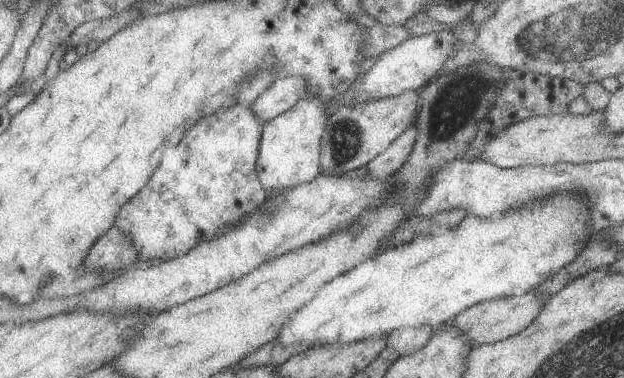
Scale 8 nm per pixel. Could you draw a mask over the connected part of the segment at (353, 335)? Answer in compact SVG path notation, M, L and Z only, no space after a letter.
M554 194L554 196L550 196L550 198L540 198L540 200L534 200L534 202L526 204L528 208L526 208L526 206L518 206L518 208L522 208L522 210L514 210L514 208L510 208L512 212L506 210L506 214L500 216L498 220L480 220L478 216L466 215L460 220L459 224L456 224L456 228L454 228L453 225L444 226L444 228L436 228L432 234L416 236L416 238L412 240L412 242L408 242L408 244L402 244L396 247L390 246L376 258L372 258L372 260L360 264L360 266L353 268L352 272L346 272L346 274L336 278L334 282L330 282L330 284L326 284L324 288L320 288L320 292L316 294L316 298L314 298L310 304L306 304L302 310L294 312L294 314L284 322L284 326L282 326L282 330L280 330L280 340L278 340L278 342L284 344L284 347L298 345L305 348L322 346L322 344L354 344L354 342L358 342L358 340L368 340L368 338L378 340L380 336L384 336L384 334L388 334L389 332L392 332L392 330L404 327L416 327L420 326L420 324L426 324L434 330L438 326L444 325L449 320L452 320L459 312L466 310L466 308L473 304L486 300L506 298L508 296L520 296L525 292L532 291L536 286L540 286L544 280L552 278L560 268L568 266L568 264L582 252L582 248L584 248L588 242L593 229L584 226L584 214L588 214L588 210L586 210L586 212L582 212L582 210L584 210L586 200L582 200L582 196L578 196L578 198L580 198L580 200L578 200L576 196L578 196L578 194L572 194L572 196L558 196L558 194Z

